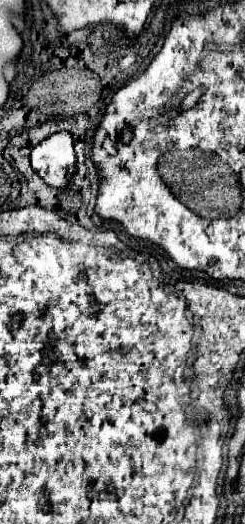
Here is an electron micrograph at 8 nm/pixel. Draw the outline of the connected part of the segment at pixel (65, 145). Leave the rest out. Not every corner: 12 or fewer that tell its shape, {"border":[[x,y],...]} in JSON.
{"border":[[57,132],[31,152],[31,168],[53,188],[75,174],[69,132]]}

